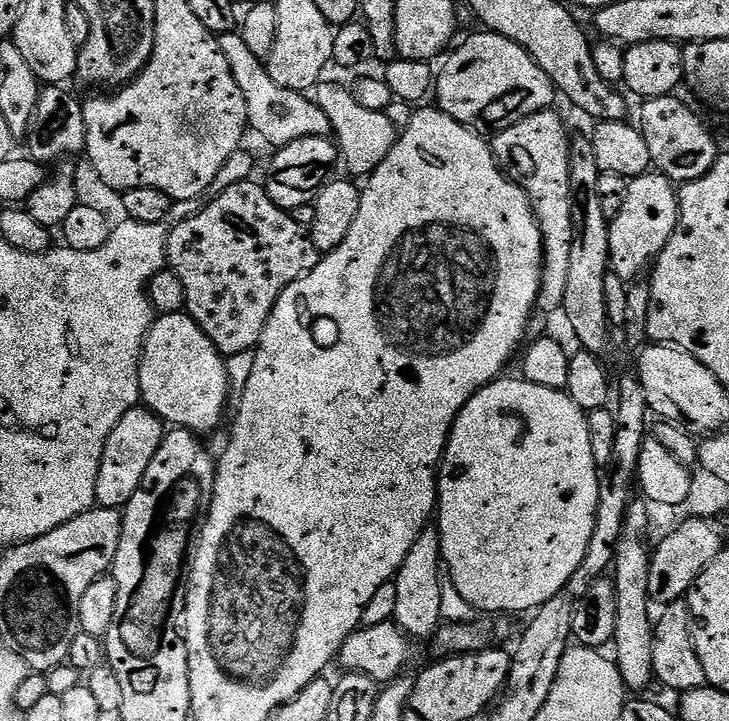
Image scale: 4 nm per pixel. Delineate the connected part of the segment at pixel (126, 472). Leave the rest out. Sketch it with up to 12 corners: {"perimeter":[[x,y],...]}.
{"perimeter":[[147,406],[114,426],[96,504],[123,509],[166,431]]}

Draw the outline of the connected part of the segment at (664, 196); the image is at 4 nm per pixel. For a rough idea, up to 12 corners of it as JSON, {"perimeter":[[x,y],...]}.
{"perimeter":[[649,170],[628,180],[608,225],[610,272],[643,277],[670,242],[678,188]]}

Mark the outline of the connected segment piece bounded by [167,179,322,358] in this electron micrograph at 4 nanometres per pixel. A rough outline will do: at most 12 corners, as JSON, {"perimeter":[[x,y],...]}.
{"perimeter":[[247,179],[168,233],[187,315],[255,349],[322,258]]}

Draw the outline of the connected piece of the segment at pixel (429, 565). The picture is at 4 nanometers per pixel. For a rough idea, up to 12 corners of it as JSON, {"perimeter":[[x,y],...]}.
{"perimeter":[[425,526],[394,577],[394,623],[435,637],[440,533]]}

